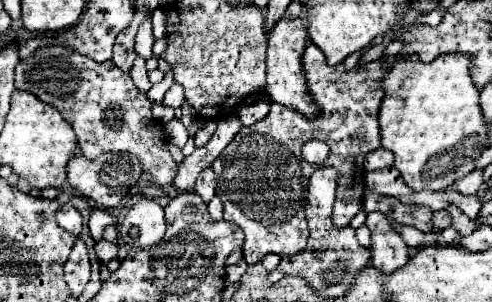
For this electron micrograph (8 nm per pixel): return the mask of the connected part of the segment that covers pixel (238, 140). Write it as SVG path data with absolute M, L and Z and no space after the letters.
M309 45L303 53L303 65L309 91L315 105L319 105L323 113L315 121L307 121L293 109L273 103L269 115L251 127L243 127L213 163L213 171L217 175L217 195L225 205L223 219L243 229L243 259L249 265L259 263L267 253L291 257L307 243L309 229L305 219L305 197L309 177L317 169L301 157L301 147L307 141L319 139L327 143L331 151L325 165L331 165L341 173L336 190L337 201L331 216L335 227L347 227L349 221L361 211L365 193L363 161L367 153L381 145L377 119L385 97L381 79L389 71L387 63L369 61L347 71L343 63L333 67L327 65L321 49Z

